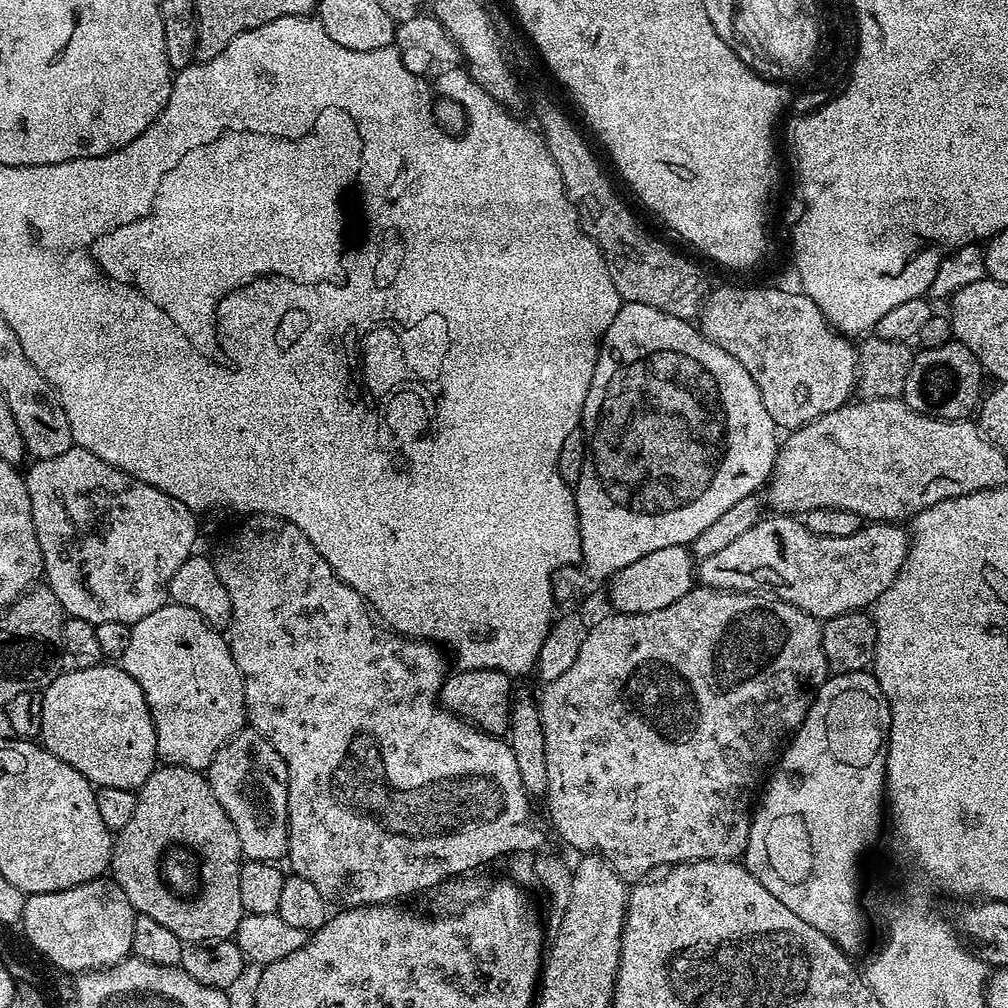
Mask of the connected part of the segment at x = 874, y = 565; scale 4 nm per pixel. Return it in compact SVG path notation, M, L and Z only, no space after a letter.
M768 514L719 554L703 557L698 580L705 588L754 592L798 606L821 622L847 612L868 610L894 582L908 556L910 536L896 522L868 522L854 534L819 536L792 514Z

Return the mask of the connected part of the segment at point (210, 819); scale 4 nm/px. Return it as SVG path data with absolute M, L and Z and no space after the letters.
M164 764L157 766L138 789L134 815L120 832L115 833L110 876L139 915L154 918L158 926L166 926L166 930L178 934L180 940L202 944L209 940L233 939L238 922L246 915L242 897L238 895L241 863L238 830L234 830L234 822L230 822L226 810L218 806L218 798L214 798L214 790L210 790L207 775Z

